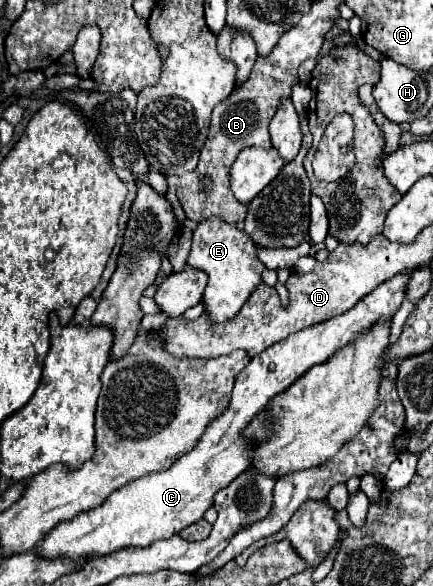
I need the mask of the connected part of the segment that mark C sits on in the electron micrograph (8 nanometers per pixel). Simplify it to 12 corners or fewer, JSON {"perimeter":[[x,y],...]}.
{"perimeter":[[405,270],[253,356],[191,452],[57,524],[47,560],[143,548],[249,468],[241,432],[407,298]]}

